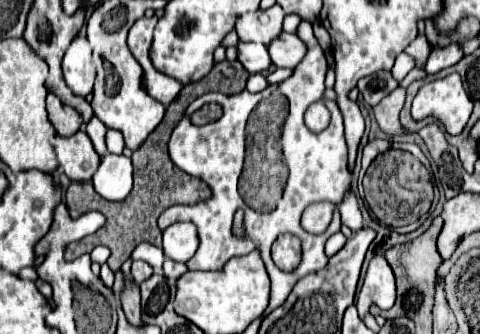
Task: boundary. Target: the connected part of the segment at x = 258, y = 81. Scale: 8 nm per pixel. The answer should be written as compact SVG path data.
M261 73L249 75L249 79L247 79L247 91L249 91L249 93L257 93L257 91L263 91L265 87L267 87L265 75L261 75Z

